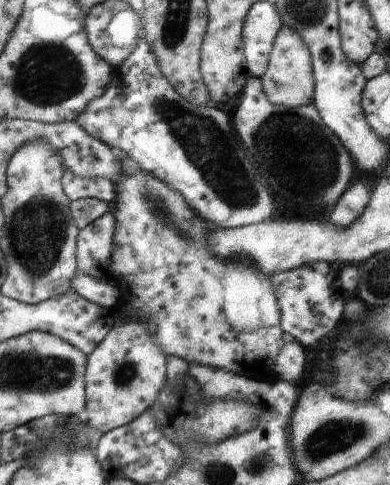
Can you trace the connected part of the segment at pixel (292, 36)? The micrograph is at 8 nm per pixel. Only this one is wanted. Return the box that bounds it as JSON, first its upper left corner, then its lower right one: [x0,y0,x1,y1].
[261,26,316,108]

